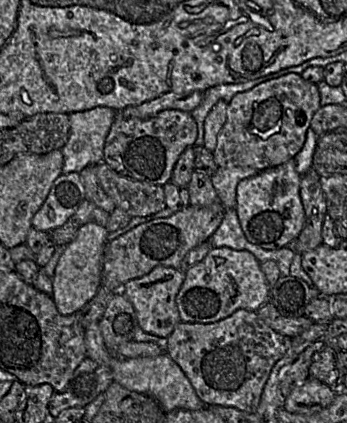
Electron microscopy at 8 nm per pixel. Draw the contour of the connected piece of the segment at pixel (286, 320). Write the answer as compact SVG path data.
M270 302L262 305L255 312L274 331L291 338L303 333L314 323L305 315L284 316Z

